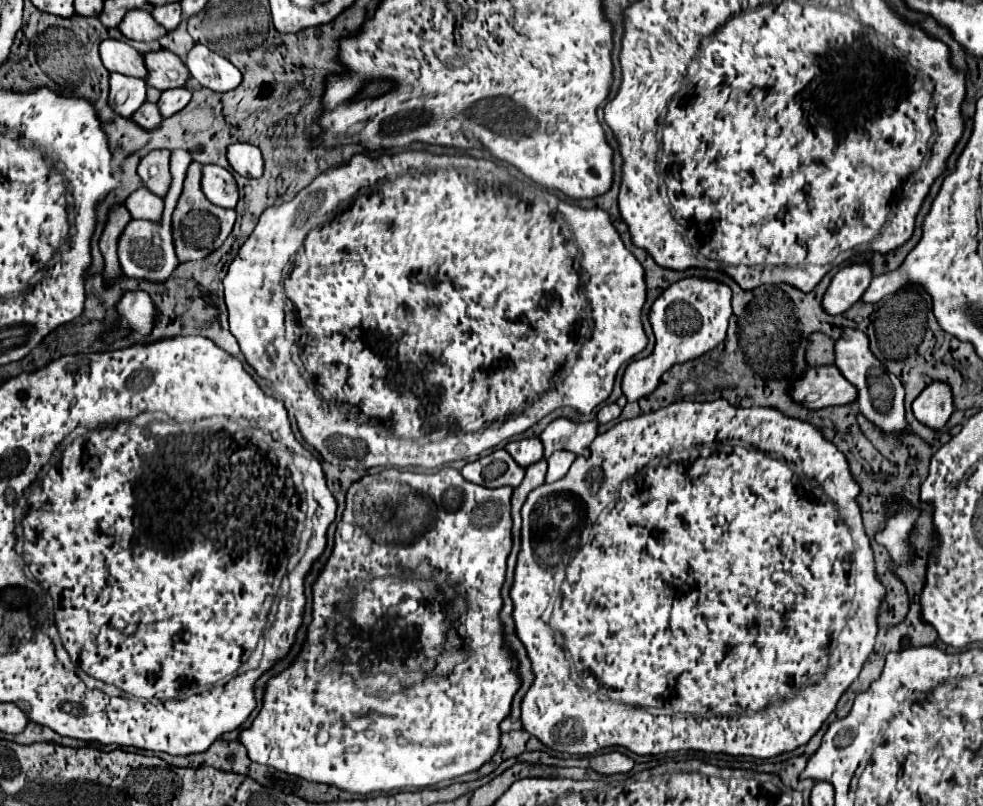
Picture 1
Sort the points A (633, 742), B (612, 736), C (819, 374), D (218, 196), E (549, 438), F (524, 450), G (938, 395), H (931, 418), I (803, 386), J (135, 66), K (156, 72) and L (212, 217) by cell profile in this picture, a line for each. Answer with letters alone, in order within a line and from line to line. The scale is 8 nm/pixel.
A B
C I
D
E
F
G H
J
K
L

